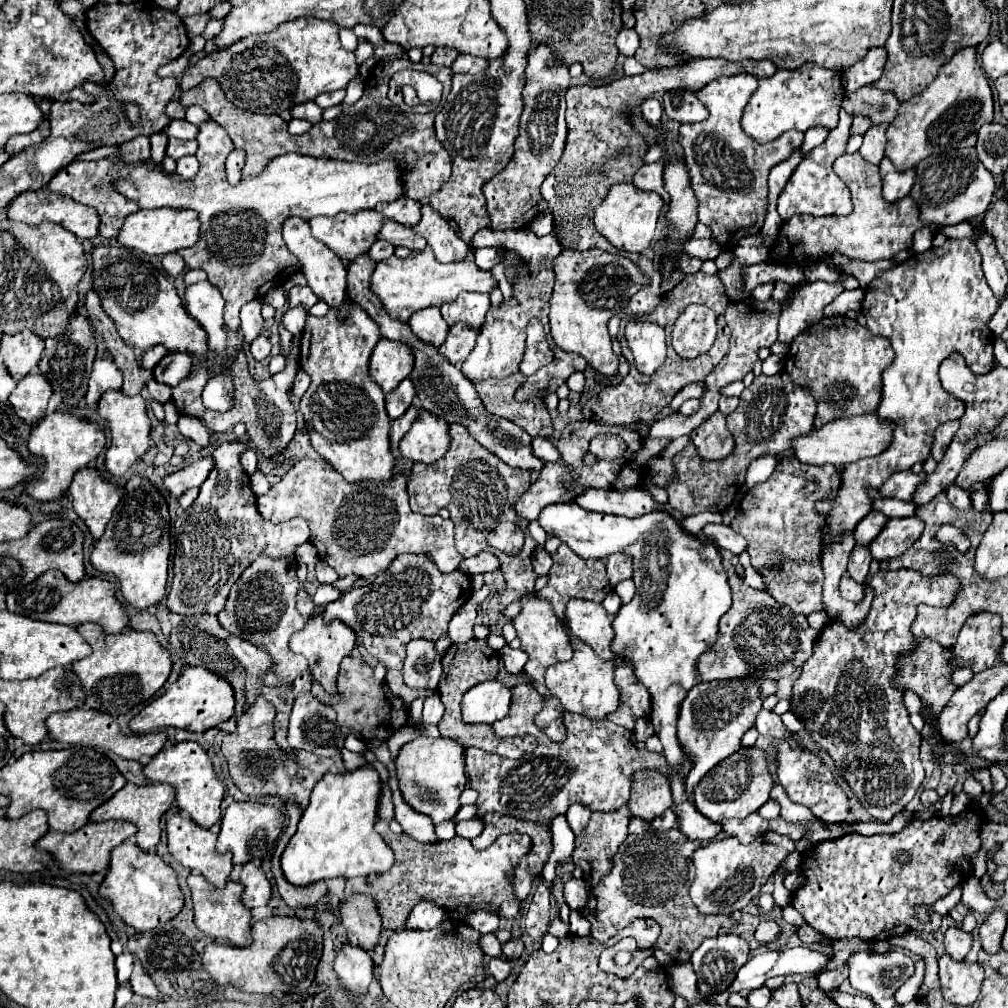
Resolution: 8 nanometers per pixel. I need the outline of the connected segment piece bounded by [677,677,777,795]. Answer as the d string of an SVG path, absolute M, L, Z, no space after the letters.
M753 677L699 683L687 693L677 719L677 737L685 745L685 753L693 757L693 769L685 779L689 795L709 769L739 749L741 737L755 725L755 717L763 707L763 699L773 693L777 693L777 681Z

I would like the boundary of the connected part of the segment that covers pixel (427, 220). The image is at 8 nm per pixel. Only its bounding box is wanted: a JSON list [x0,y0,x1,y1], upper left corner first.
[415,205,469,263]

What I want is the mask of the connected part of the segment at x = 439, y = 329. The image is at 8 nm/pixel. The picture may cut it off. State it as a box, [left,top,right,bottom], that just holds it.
[409,307,449,347]

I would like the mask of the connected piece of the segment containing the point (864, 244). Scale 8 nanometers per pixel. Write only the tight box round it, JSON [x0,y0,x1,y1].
[770,153,943,265]

